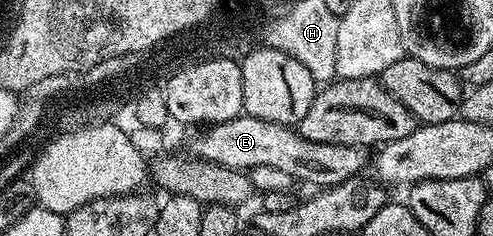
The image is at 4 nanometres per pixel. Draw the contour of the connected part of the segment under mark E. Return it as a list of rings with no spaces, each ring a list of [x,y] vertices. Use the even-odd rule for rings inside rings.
[[[242,115],[227,119],[218,125],[208,126],[194,143],[192,152],[204,161],[222,165],[228,169],[248,171],[255,167],[275,167],[287,171],[296,182],[306,181],[313,187],[328,187],[350,181],[358,176],[365,165],[366,150],[359,145],[335,143],[311,143],[303,139],[296,128],[263,119]]]

